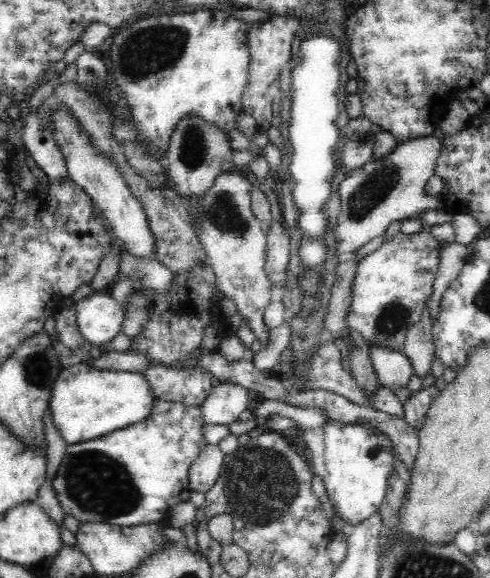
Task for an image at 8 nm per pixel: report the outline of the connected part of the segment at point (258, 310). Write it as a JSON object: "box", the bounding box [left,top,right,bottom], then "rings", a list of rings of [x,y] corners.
{"box":[159,159,277,345],"rings":[[[159,159],[159,162],[166,175],[166,180],[160,187],[161,191],[167,197],[185,204],[189,216],[187,222],[205,250],[220,291],[233,299],[242,319],[249,323],[255,337],[265,345],[268,330],[263,323],[263,311],[271,301],[277,299],[277,290],[264,270],[268,254],[265,227],[251,212],[252,177],[243,171],[221,172],[205,194],[199,197],[182,197],[175,194],[169,180],[168,159]]]}

